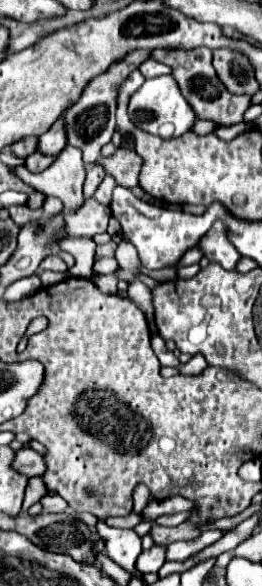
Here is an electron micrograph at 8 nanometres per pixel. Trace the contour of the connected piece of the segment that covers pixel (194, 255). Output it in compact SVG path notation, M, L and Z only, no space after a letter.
M196 246L195 248L192 248L188 250L181 260L174 266L174 268L177 270L180 267L189 266L195 263L199 263L200 259L203 257L202 252L200 249Z

